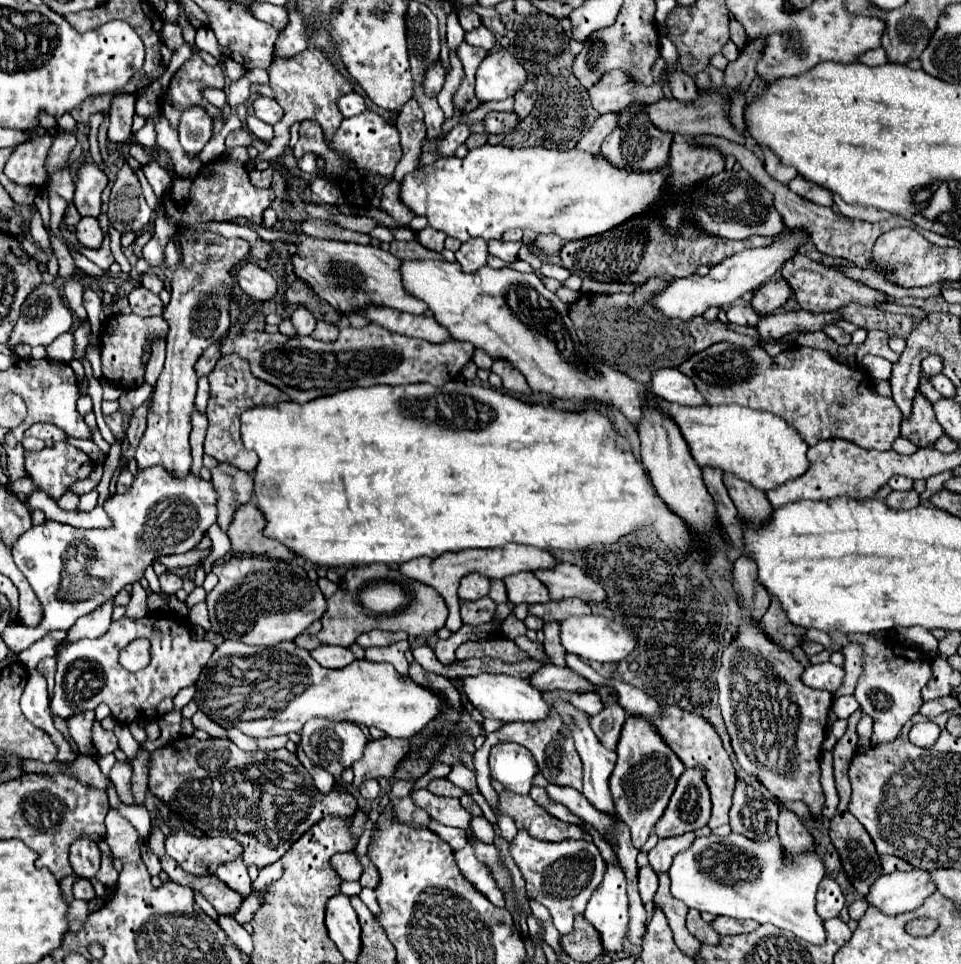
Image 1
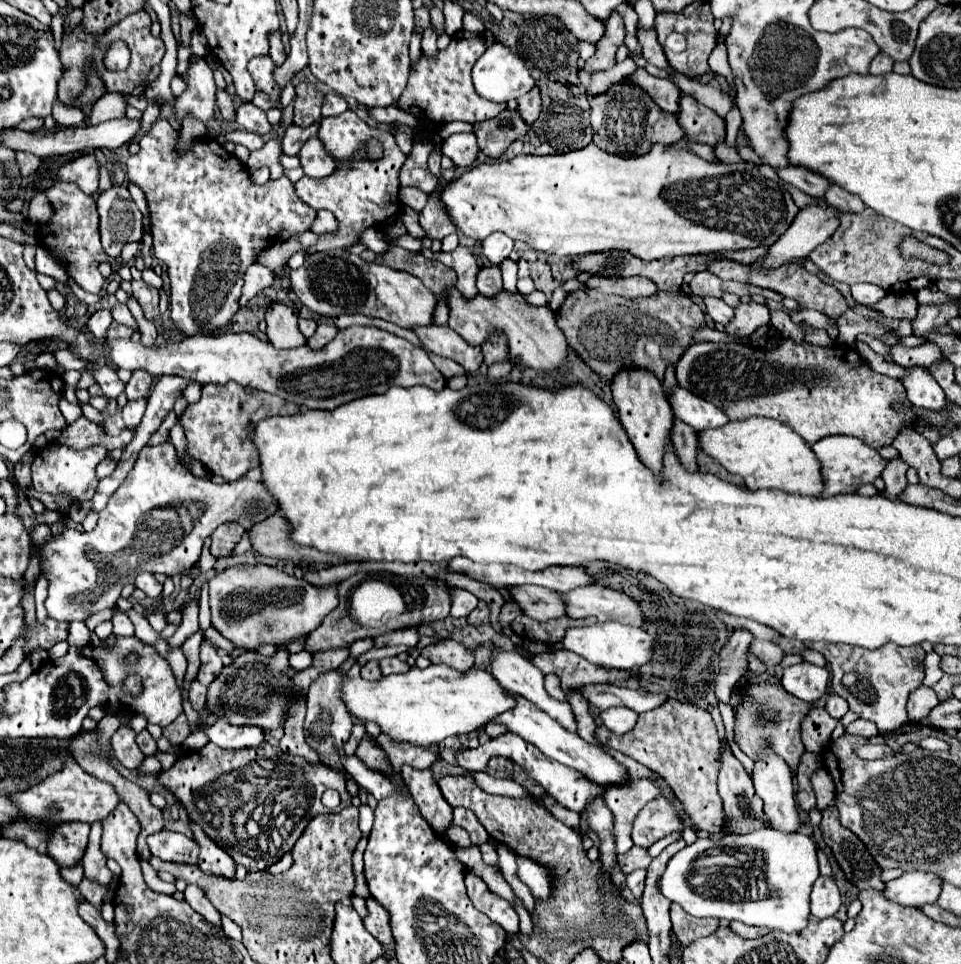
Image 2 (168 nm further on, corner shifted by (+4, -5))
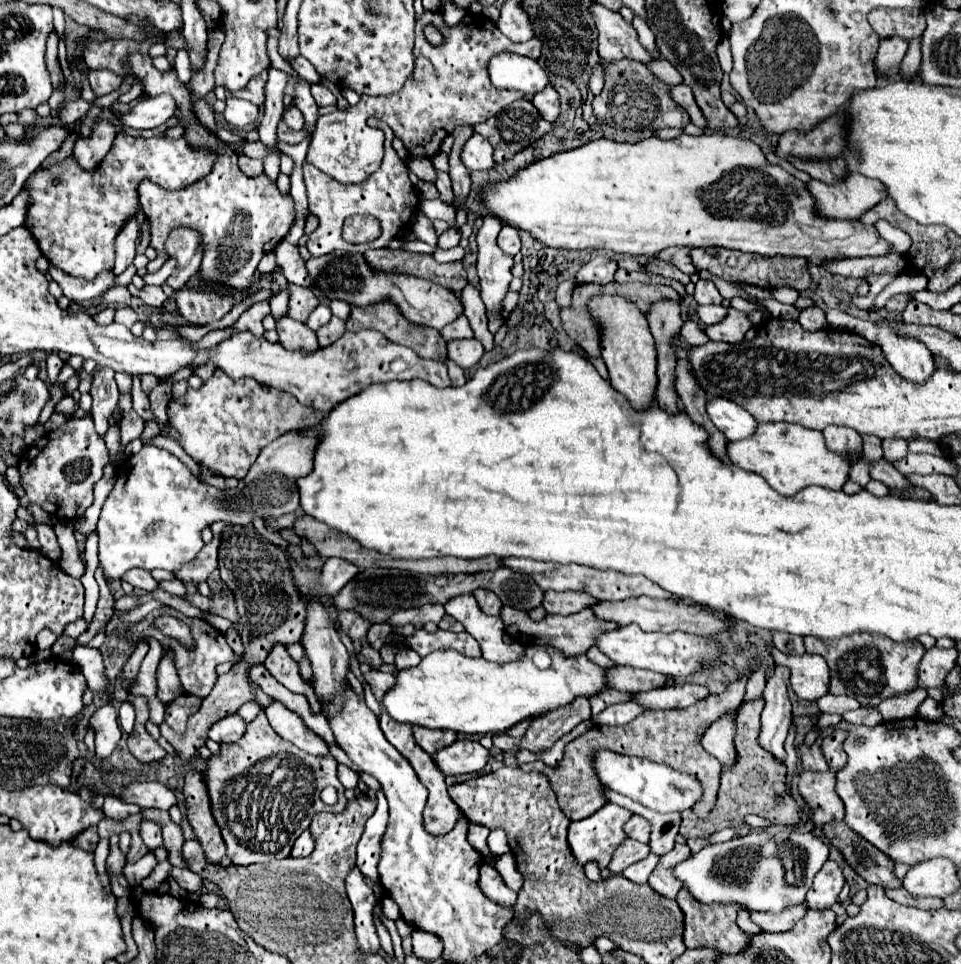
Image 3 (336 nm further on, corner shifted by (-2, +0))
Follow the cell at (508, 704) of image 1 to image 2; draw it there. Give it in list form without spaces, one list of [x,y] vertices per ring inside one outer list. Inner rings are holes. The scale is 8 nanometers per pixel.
[[[510,693],[510,697],[516,701],[516,705],[512,709],[508,709],[506,713],[500,713],[498,717],[494,717],[490,723],[502,723],[508,727],[510,733],[520,735],[522,739],[534,743],[546,757],[564,763],[580,773],[584,773],[584,777],[588,777],[590,781],[606,787],[606,785],[618,785],[618,783],[626,783],[628,781],[628,769],[624,765],[620,765],[614,757],[610,757],[608,753],[604,753],[600,747],[596,745],[588,745],[584,739],[580,739],[576,733],[568,733],[562,725],[558,725],[552,717],[548,717],[544,711],[536,709],[536,705],[532,705],[532,701]]]

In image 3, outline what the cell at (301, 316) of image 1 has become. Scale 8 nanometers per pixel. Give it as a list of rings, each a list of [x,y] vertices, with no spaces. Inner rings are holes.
[[[322,302],[308,318],[308,328],[310,330],[318,330],[320,326],[324,326],[328,320],[332,318],[332,312],[330,312],[330,306],[326,302]]]

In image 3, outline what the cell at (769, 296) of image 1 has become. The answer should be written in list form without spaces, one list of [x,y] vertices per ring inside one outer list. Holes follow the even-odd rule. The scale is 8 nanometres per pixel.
[[[730,308],[728,316],[712,326],[706,326],[704,332],[712,342],[728,342],[728,344],[738,344],[744,340],[744,334],[752,328],[744,312],[738,312]]]

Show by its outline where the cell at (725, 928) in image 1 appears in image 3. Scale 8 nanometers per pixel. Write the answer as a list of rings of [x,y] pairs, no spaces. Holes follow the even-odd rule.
[[[806,902],[804,904],[798,904],[798,906],[790,906],[790,908],[784,908],[782,912],[750,912],[750,918],[762,926],[766,932],[786,932],[790,928],[794,928],[794,924],[806,914],[808,906]]]

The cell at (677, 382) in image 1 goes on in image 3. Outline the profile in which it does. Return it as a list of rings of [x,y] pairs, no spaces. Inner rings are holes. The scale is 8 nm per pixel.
[[[714,398],[708,402],[708,416],[716,424],[720,432],[728,438],[728,442],[738,442],[744,438],[750,438],[758,422],[750,412],[746,412],[742,406],[734,404],[732,400],[726,398]]]

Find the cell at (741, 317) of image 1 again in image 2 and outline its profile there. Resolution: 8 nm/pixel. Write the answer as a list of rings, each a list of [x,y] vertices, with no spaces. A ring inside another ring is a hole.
[[[704,297],[704,303],[706,303],[706,309],[708,309],[708,315],[710,315],[716,323],[728,325],[728,323],[734,319],[734,309],[728,307],[722,299]]]

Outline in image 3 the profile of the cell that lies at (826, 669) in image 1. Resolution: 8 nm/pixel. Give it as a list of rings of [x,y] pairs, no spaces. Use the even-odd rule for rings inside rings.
[[[774,648],[772,658],[776,664],[790,668],[790,686],[800,700],[818,700],[828,692],[830,676],[828,664],[822,660],[822,656],[786,656]]]

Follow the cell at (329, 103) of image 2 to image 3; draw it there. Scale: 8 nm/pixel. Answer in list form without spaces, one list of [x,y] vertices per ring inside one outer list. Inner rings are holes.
[[[312,84],[312,96],[316,100],[318,106],[328,106],[328,104],[336,104],[336,96],[322,84]]]

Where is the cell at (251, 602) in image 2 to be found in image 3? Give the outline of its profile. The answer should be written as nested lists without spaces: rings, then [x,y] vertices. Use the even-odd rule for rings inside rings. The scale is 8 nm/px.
[[[328,558],[322,574],[320,574],[320,586],[330,592],[336,594],[342,590],[342,586],[348,584],[348,580],[352,580],[360,570],[354,568],[354,564],[342,560],[342,558]]]

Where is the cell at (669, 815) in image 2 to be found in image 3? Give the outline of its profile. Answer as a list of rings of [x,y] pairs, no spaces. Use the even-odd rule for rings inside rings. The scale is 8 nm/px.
[[[632,816],[626,824],[624,824],[624,834],[632,840],[644,842],[648,844],[650,838],[650,824],[646,824],[646,820],[642,820],[640,816]]]

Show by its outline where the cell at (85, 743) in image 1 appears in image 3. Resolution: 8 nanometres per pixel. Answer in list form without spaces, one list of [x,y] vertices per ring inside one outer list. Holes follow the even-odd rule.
[[[144,810],[142,816],[146,816],[148,820],[154,820],[160,828],[162,828],[162,840],[164,840],[164,848],[168,852],[168,860],[172,866],[178,868],[186,868],[186,860],[182,856],[182,830],[178,824],[174,824],[168,816],[168,812],[158,812],[158,810]]]

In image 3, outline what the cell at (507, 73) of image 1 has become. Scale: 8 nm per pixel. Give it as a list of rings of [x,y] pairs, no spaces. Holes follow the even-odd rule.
[[[510,52],[494,56],[488,64],[488,74],[496,88],[514,88],[524,94],[536,94],[548,86],[548,76],[536,60]]]

